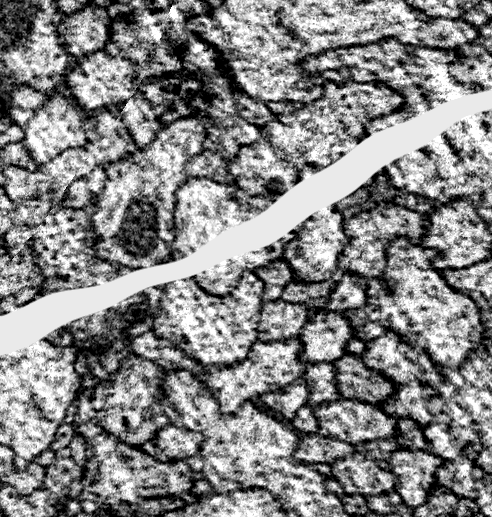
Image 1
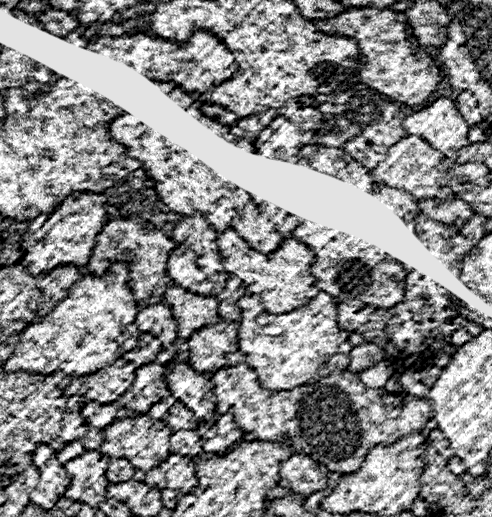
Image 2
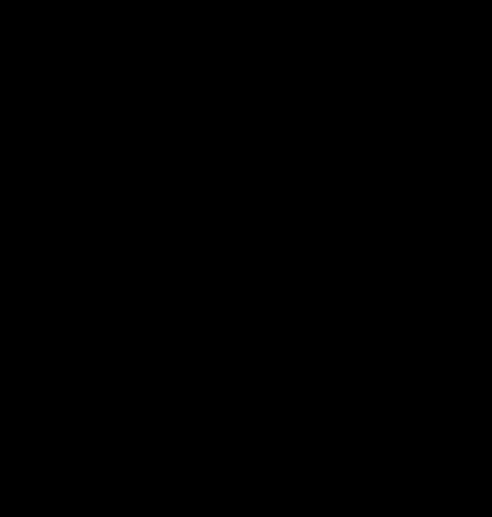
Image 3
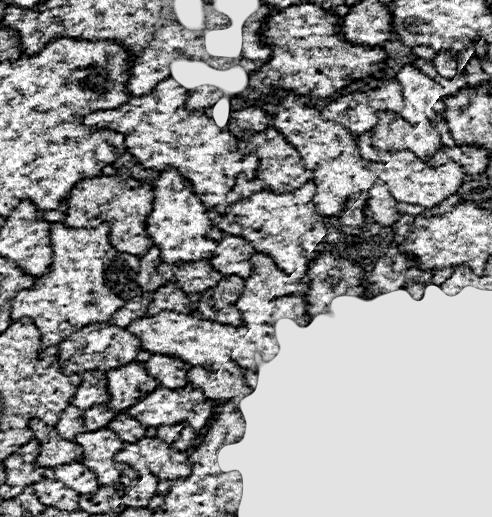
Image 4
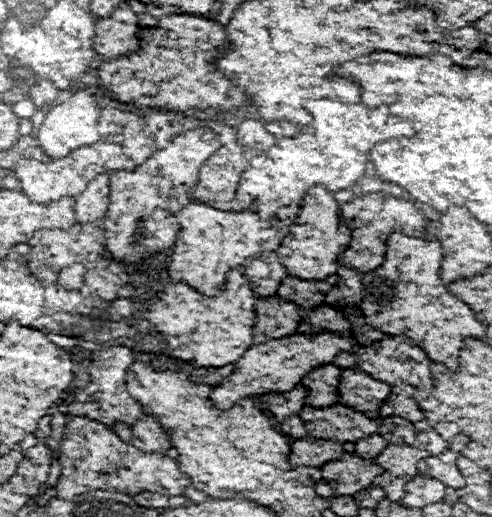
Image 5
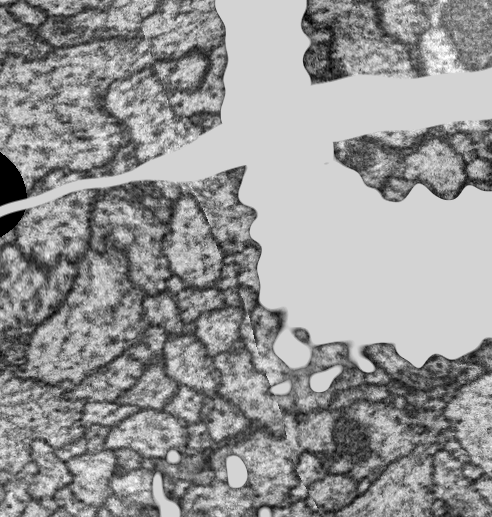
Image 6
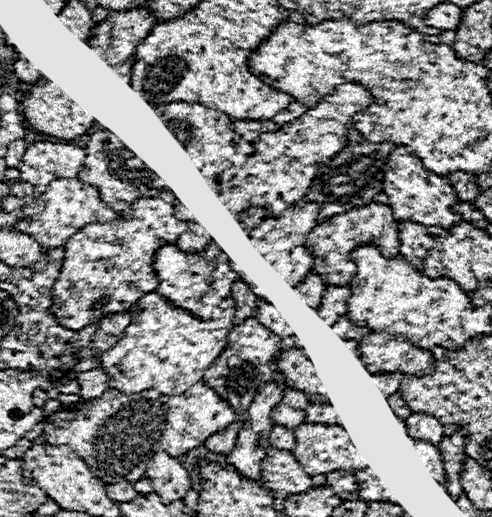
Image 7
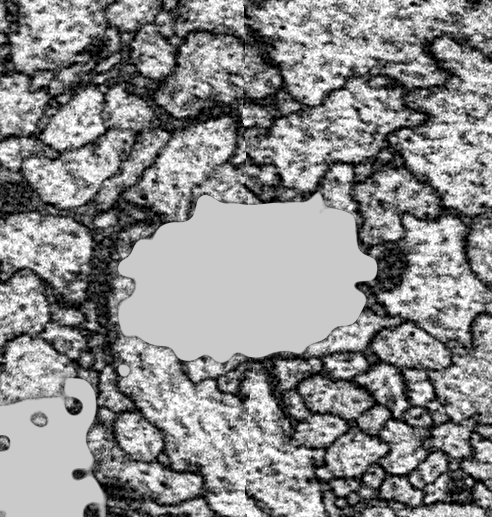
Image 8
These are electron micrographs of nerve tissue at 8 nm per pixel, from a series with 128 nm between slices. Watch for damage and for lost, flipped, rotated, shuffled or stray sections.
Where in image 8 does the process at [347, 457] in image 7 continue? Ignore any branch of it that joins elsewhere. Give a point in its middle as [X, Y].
[322, 394]

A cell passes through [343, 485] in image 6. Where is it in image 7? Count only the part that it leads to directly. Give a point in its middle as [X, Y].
[168, 479]

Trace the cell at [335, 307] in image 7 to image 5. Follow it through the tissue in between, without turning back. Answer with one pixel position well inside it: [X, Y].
[350, 291]

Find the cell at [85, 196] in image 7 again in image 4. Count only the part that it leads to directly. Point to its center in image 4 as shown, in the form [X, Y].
[411, 182]

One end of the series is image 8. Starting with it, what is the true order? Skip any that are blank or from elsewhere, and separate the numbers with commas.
8, 4, 5, 1, 6, 2, 7

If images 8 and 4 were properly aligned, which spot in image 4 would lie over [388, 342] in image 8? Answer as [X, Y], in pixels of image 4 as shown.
[114, 346]

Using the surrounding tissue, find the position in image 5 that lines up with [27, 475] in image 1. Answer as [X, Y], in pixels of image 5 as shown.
[9, 463]

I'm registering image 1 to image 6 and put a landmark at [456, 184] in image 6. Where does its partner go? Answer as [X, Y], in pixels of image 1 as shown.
[32, 153]

